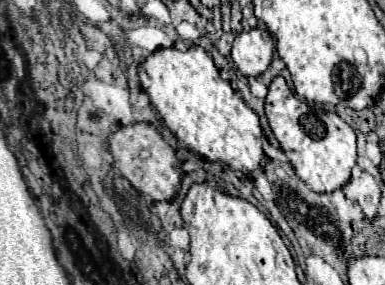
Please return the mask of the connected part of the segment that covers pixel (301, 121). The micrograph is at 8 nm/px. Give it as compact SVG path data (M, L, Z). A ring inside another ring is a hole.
M277 76L269 84L265 114L285 156L293 164L295 174L315 192L331 194L333 190L343 188L351 180L351 170L357 164L357 136L355 130L335 112L317 108L317 116L309 116L311 106L291 92L283 76Z

